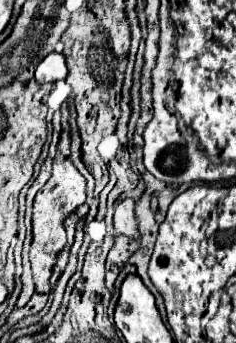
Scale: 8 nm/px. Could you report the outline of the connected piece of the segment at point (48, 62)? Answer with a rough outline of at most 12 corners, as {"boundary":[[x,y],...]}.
{"boundary":[[48,54],[36,66],[36,82],[64,80],[62,54]]}

